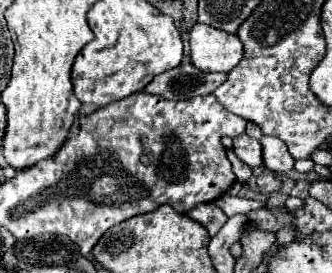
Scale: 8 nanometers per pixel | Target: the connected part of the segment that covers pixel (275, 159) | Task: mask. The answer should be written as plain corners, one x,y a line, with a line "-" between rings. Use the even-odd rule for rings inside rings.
262,137
262,159
266,163
266,169
276,171
276,173
286,173
294,167
294,159
288,153
284,141
276,137

